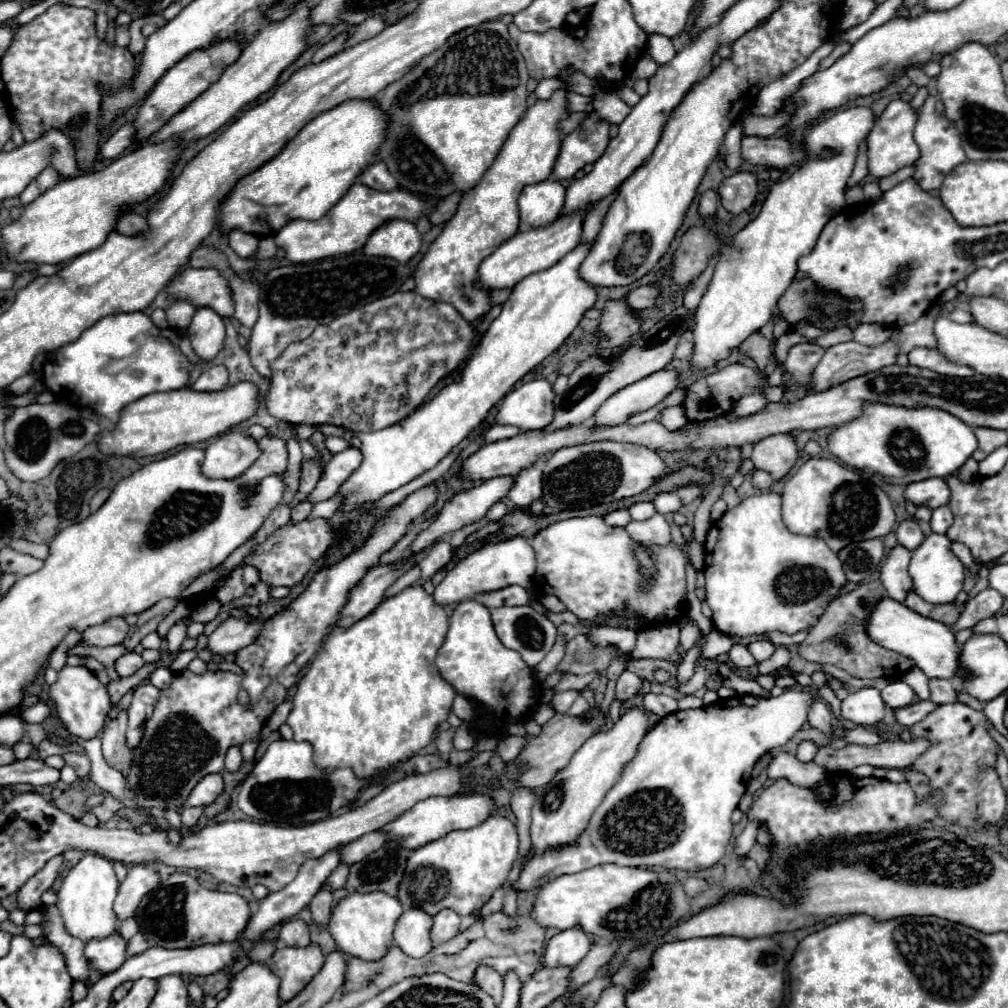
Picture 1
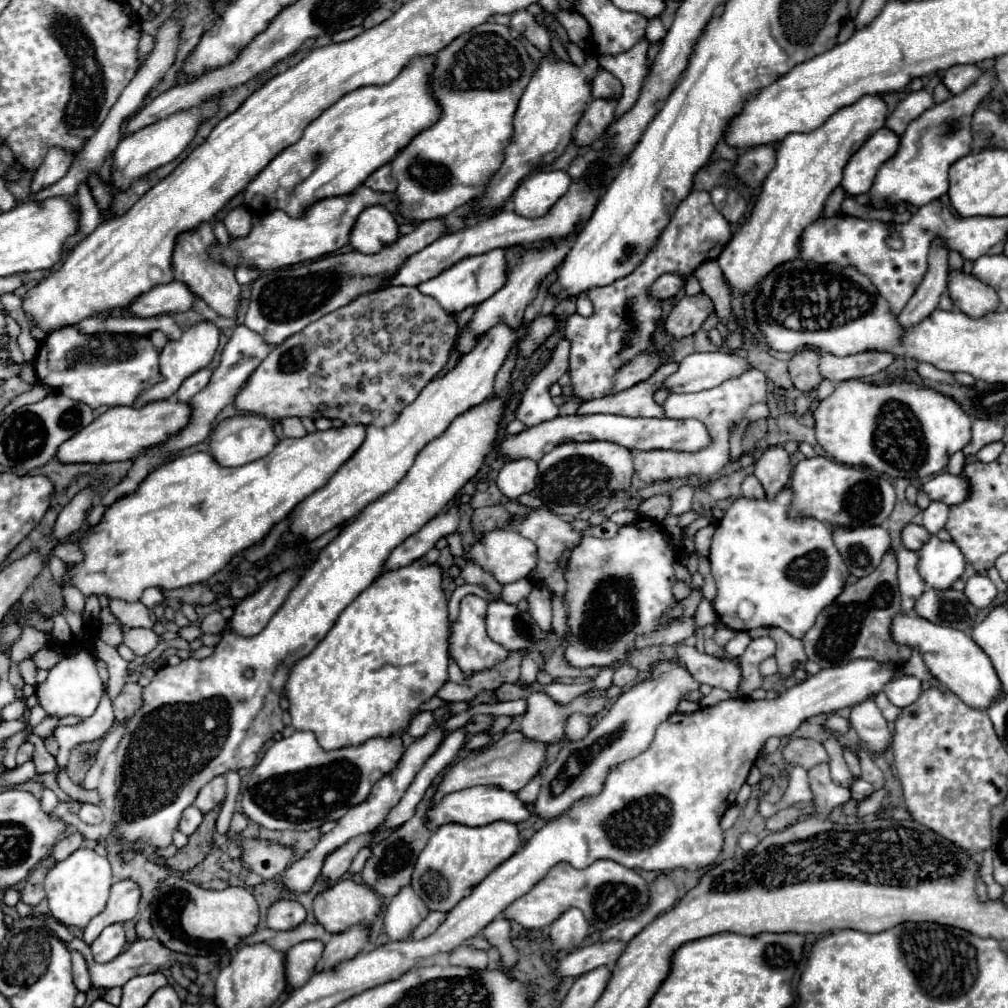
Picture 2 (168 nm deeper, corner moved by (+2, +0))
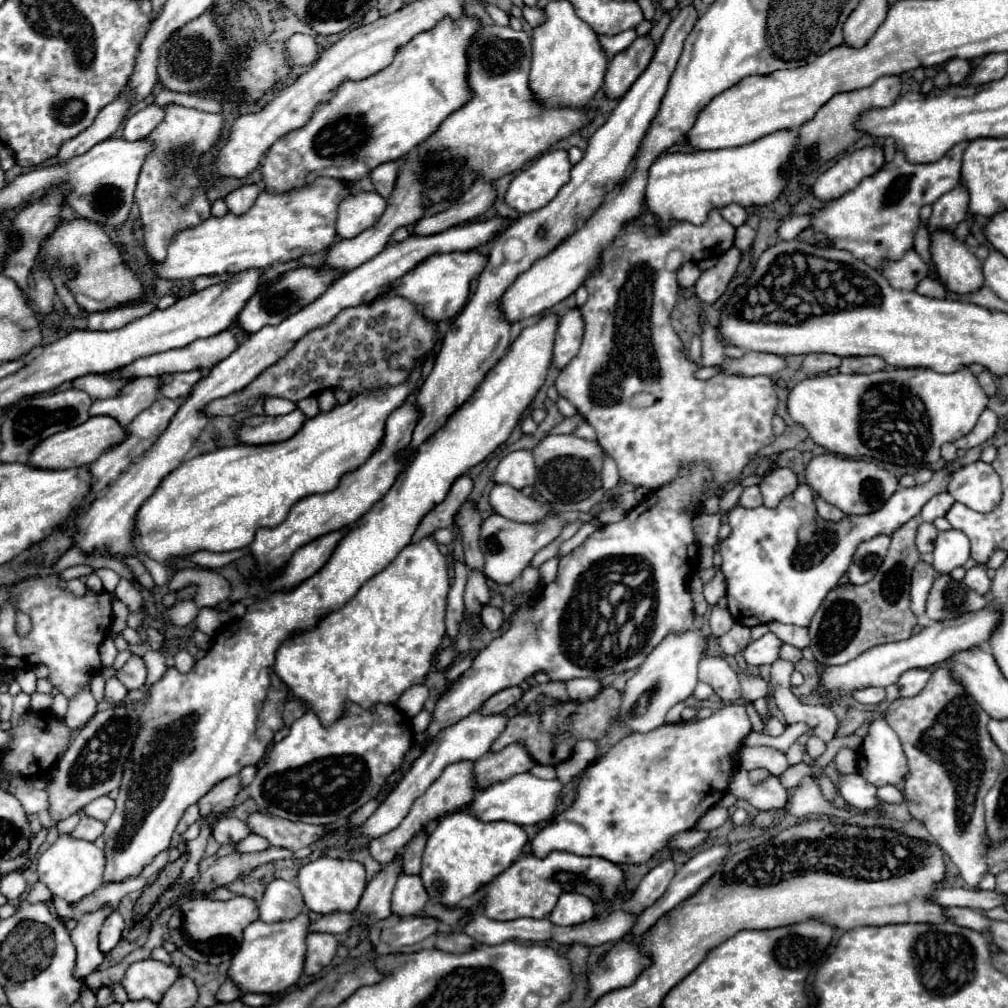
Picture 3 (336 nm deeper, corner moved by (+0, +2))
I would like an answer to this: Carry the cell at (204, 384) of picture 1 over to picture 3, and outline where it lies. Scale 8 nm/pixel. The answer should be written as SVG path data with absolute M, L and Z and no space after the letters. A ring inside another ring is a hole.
M192 371L192 373L176 373L168 379L168 383L164 381L160 385L160 395L168 397L168 399L176 399L176 397L186 397L190 395L192 387L202 379L200 371Z

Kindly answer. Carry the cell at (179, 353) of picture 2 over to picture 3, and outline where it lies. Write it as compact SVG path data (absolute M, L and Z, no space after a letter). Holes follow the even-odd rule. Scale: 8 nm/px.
M146 377L128 381L116 397L94 401L90 407L90 417L108 415L114 417L122 427L126 427L128 421L132 421L140 411L148 409L148 405L152 405L152 401L158 397L156 385L160 385L160 381L166 379Z

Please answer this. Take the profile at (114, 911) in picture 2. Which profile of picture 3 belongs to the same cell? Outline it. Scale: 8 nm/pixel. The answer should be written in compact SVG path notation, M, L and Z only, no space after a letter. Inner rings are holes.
M100 909L94 913L82 915L76 929L72 931L72 943L76 947L76 965L74 965L74 977L78 981L84 981L92 971L98 969L104 955L98 949L98 931L104 923L104 917L112 909Z

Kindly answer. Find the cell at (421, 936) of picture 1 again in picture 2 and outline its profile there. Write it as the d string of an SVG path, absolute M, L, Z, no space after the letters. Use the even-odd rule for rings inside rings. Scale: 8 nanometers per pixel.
M404 887L394 899L390 899L384 911L384 933L390 941L404 941L412 937L412 931L424 921L430 911L412 887Z

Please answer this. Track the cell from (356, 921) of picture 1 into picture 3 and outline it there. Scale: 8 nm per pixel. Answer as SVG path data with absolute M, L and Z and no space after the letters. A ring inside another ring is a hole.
M318 857L304 867L300 867L296 877L298 889L304 897L304 905L314 913L334 913L334 911L352 911L358 907L358 901L366 889L366 871L364 865L352 859L330 859Z

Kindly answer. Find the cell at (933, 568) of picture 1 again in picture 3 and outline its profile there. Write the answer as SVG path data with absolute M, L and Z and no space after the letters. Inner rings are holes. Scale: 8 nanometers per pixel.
M940 531L938 539L934 541L934 553L932 553L932 567L938 575L946 575L956 567L962 567L970 557L970 541L968 537L958 531Z

